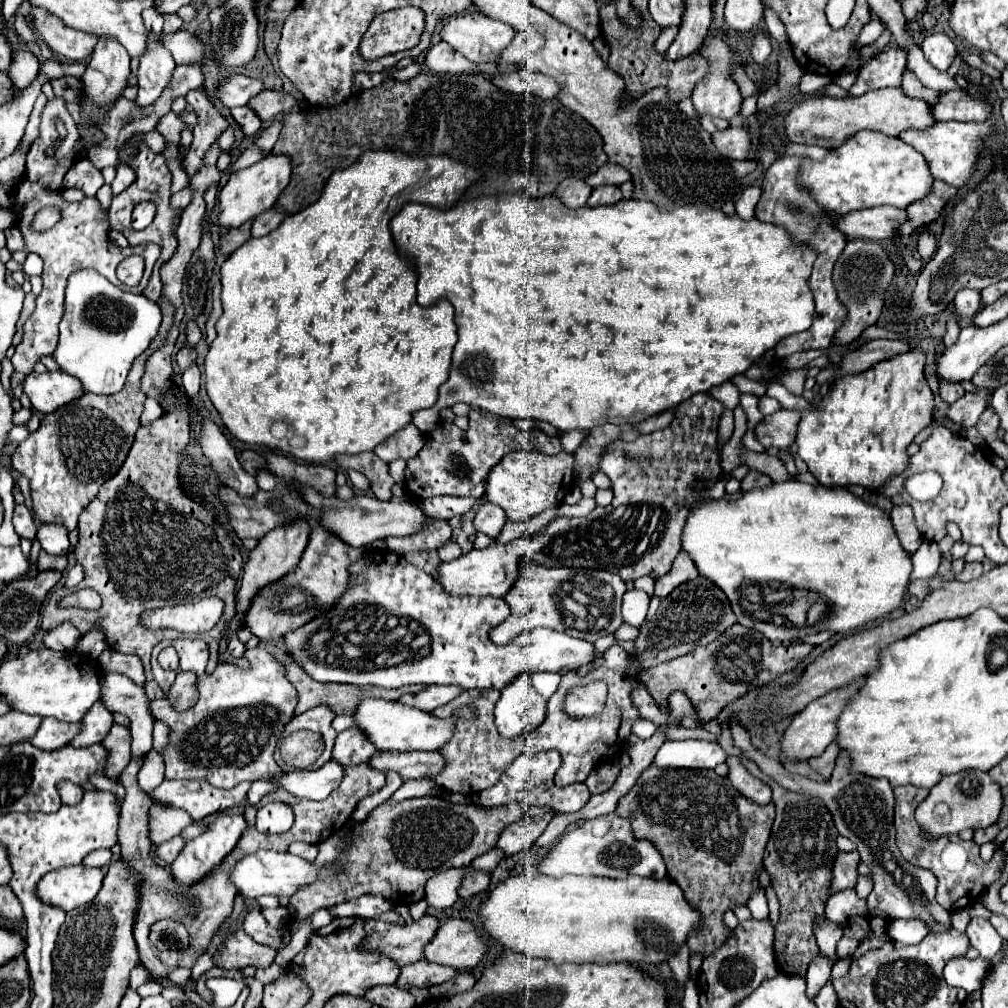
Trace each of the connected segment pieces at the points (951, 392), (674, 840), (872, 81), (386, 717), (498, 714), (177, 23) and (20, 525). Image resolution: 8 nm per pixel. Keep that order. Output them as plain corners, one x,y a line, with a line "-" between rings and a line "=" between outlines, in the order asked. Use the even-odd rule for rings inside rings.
939,381
939,395
943,401
953,403
959,397
965,395
965,389
959,383
951,383
951,381
=
647,767
641,777
637,779
635,787
619,799
617,803
617,809
615,813
623,819
627,819
633,827
633,833
637,839
649,839
655,843
655,847
661,851
661,855
665,857
665,863
667,863
667,877
673,879
677,885
681,885
685,897
689,897
689,901
693,901
693,905
697,905
703,913
703,929
701,933
695,933
693,937
689,937
689,951
691,953
699,953
703,959
713,955
719,947
725,945
725,941
731,937
731,931
723,925
723,913
727,909
733,909
735,903
747,903
747,899
751,896
751,893
760,887
758,881
758,874
761,871
761,859
763,859
763,849
767,845
767,839
769,839
769,833
771,833
771,825
773,825
773,817
775,817
775,809
773,809
773,803
769,805
757,805
753,801
749,801
747,797
743,797
727,777
719,777
713,769
699,769
699,771
693,771
693,769
657,769
657,767
=
901,47
881,51
875,59
859,69
855,85
849,89
851,95
863,95
881,87
901,87
903,73
907,71
907,53
=
365,699
355,711
355,727
363,729
381,751
439,751
455,733
455,717
439,719
433,713
403,705
399,701
=
527,673
517,677
513,685
507,685
507,689
501,691
501,699
495,705
495,725
503,739
517,739
523,733
535,731
547,717
547,701
533,689
531,679
=
169,13
163,17
165,19
165,25
163,25
163,33
171,33
171,31
177,31
183,27
183,21
177,13
=
15,503
15,509
13,509
13,527
15,527
17,535
27,537
27,539
33,539
35,531
37,531
33,517
29,515
29,509
19,503

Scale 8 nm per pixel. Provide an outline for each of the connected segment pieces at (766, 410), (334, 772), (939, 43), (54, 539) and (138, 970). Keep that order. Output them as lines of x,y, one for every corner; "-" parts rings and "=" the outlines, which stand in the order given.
763,395
763,397
759,399
759,411
761,411
763,415
773,415
773,413
781,411
781,403
779,403
777,399
773,399
773,397
=
331,759
323,767
313,771
291,771
285,773
285,777
273,777
273,783
277,783
279,787
287,789
297,797
319,801
329,797
329,793
339,787
343,777
345,777
345,767
339,761
=
929,33
923,39
921,49
925,53
925,59
939,71
947,71
957,57
957,47
947,33
=
45,523
37,531
37,539
41,541
43,551
51,555
67,555
69,553
69,539
67,539
67,529
63,525
55,523
=
135,967
133,969
133,973
131,973
131,989
133,991
137,991
143,983
149,983
151,979
149,979
149,973
147,973
147,969
145,967

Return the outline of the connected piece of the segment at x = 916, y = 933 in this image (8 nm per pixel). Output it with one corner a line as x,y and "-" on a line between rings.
895,919
889,923
889,937
893,941
915,945
927,935
927,927
923,921
917,919

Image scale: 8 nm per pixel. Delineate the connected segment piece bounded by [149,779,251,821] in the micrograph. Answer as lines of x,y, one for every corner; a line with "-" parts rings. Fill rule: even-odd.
165,779
149,795
153,801
185,809
195,821
231,809
245,801
251,783
243,781
233,789
217,789
209,781
169,781

